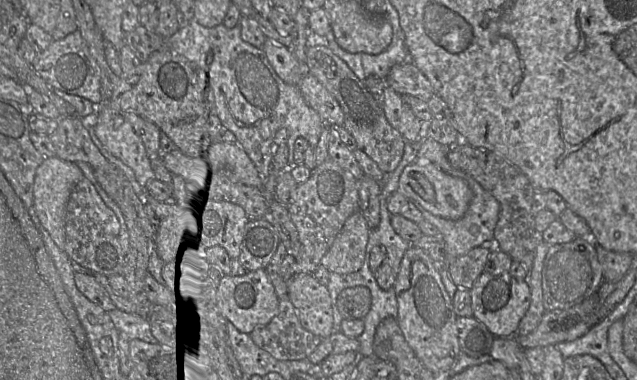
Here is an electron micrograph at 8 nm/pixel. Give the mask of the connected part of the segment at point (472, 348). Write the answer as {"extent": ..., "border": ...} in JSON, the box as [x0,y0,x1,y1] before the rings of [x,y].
{"extent":[456,317,495,358],"border":[[[472,317],[456,319],[461,352],[472,358],[489,355],[495,336],[480,321]]]}

